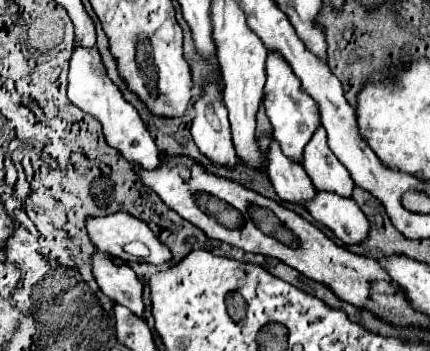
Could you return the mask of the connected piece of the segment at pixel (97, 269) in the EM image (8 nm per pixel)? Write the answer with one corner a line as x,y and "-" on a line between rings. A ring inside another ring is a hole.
95,249
95,253
89,259
91,259
93,277
101,287
101,291
115,303
121,303
127,309
131,309
135,315
143,317
145,309
141,301
143,283
137,279
133,269
127,263
117,265
109,253
103,253
99,249

